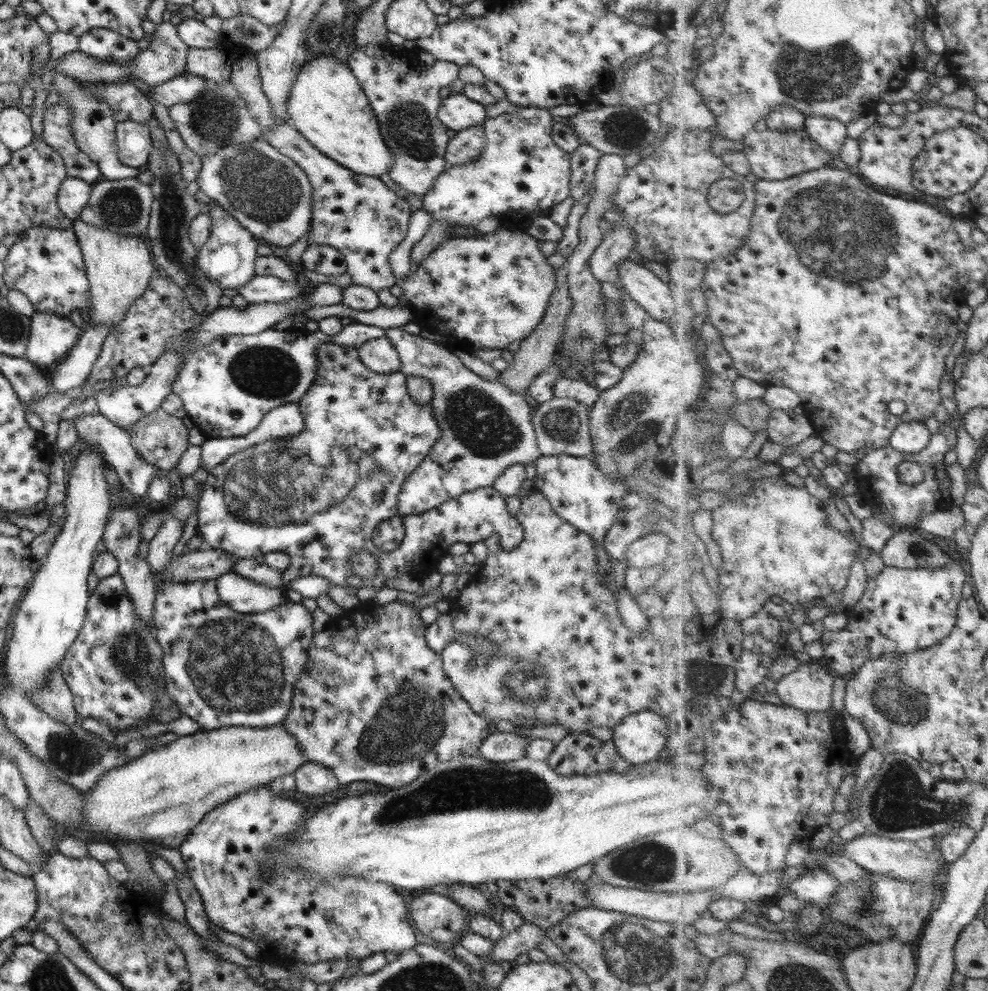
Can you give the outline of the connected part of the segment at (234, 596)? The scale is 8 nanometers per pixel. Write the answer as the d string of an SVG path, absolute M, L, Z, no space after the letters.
M232 571L216 578L216 593L229 610L239 614L262 613L287 600L284 588L253 583Z

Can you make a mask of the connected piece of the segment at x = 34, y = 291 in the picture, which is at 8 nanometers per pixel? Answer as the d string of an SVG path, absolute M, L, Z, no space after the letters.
M34 226L19 233L5 255L3 264L3 276L1 280L5 283L8 290L16 290L25 295L31 305L34 313L51 313L57 317L69 319L73 310L78 310L83 318L89 316L89 284L85 276L82 255L79 245L72 231L69 229L52 229L48 226Z

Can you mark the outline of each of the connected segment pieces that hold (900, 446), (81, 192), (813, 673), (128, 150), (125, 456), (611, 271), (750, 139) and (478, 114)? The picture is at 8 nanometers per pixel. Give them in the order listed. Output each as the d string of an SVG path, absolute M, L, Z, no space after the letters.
M904 422L894 430L890 445L902 454L919 453L927 448L932 434L924 423Z
M67 177L57 191L56 201L63 216L74 221L88 201L91 186L78 178Z
M804 660L795 672L776 683L775 690L786 706L819 713L833 706L833 679L829 668Z
M135 121L118 122L115 136L120 163L131 168L139 168L147 162L153 149L147 124Z
M99 413L95 415L81 415L81 417L73 417L69 422L74 426L71 431L77 433L82 442L97 445L100 448L100 452L104 455L104 461L112 468L116 480L122 484L122 488L126 488L127 492L133 496L145 496L150 480L160 476L160 474L167 474L164 470L147 464L130 445L129 432L115 426L103 415Z
M612 224L611 230L601 239L589 258L588 266L593 279L614 285L619 276L619 264L627 260L634 244L632 230L624 224Z
M805 127L801 130L751 130L743 140L742 152L750 164L752 174L761 180L785 180L810 170L819 170L835 158L835 154L815 142Z
M461 93L441 99L436 112L439 122L449 130L463 130L483 124L486 110L478 102L465 98Z

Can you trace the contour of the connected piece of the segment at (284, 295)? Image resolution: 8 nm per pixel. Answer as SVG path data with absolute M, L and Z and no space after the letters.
M253 276L247 285L235 289L249 305L283 303L301 297L298 284L287 284L275 276Z

